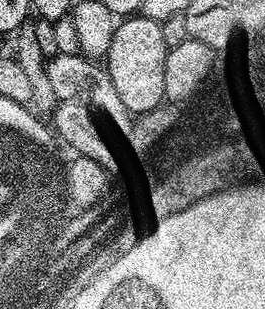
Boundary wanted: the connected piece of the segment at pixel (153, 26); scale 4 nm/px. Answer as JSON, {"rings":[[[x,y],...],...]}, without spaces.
{"rings":[[[126,16],[117,23],[111,46],[104,57],[104,69],[109,74],[120,100],[134,114],[156,109],[165,99],[164,68],[166,52],[162,23],[141,16]]]}

